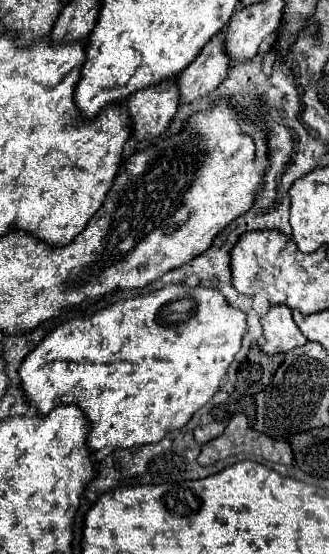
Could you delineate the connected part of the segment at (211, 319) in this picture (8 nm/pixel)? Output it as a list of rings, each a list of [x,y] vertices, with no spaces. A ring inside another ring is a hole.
[[[170,284],[168,288],[160,290],[160,292],[154,292],[154,294],[148,294],[148,296],[136,296],[132,300],[126,300],[126,302],[118,302],[118,304],[112,304],[92,316],[86,316],[86,318],[74,318],[70,322],[64,322],[60,326],[56,326],[22,362],[18,374],[20,374],[20,388],[24,392],[24,398],[26,402],[34,404],[36,406],[36,412],[38,416],[46,416],[52,408],[56,406],[62,406],[62,404],[76,404],[80,406],[82,412],[86,412],[84,416],[90,420],[90,434],[88,434],[88,448],[92,452],[98,452],[102,448],[114,448],[114,450],[126,450],[126,448],[136,448],[136,446],[142,446],[142,444],[154,444],[154,442],[160,442],[168,432],[172,430],[178,430],[182,428],[198,408],[202,408],[220,388],[224,376],[226,376],[226,370],[228,366],[232,364],[236,352],[240,350],[240,344],[242,344],[242,336],[246,332],[246,314],[242,310],[236,310],[232,306],[228,306],[226,298],[216,292],[216,290],[210,290],[210,288],[202,288],[202,286],[196,286],[196,288],[188,288],[184,284]]]

